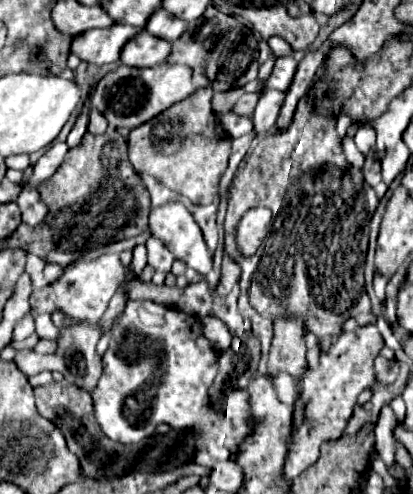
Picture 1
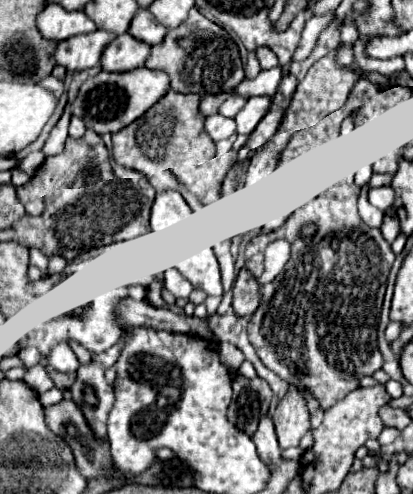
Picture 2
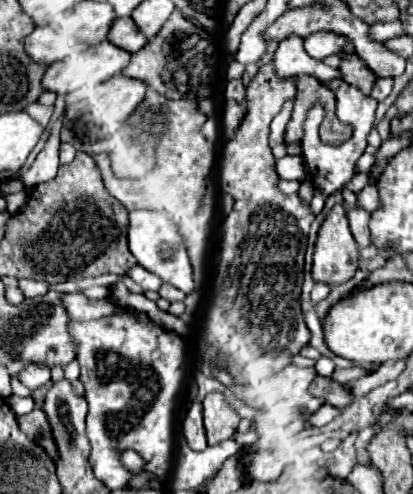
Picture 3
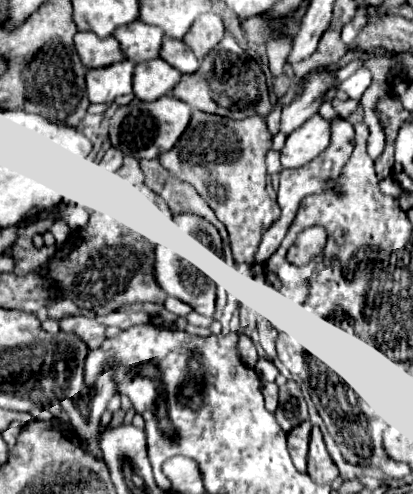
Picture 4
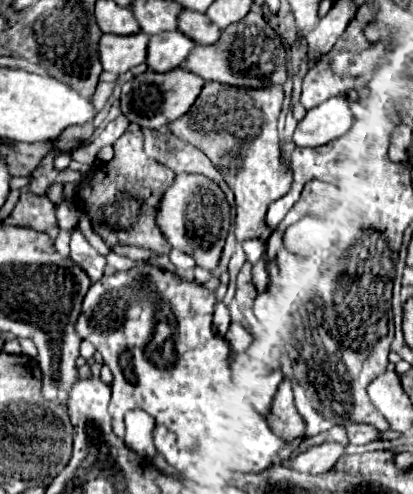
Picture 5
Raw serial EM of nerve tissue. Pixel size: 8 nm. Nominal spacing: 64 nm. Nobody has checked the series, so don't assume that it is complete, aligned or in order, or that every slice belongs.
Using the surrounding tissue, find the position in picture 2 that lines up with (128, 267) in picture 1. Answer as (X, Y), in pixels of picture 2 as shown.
(146, 298)

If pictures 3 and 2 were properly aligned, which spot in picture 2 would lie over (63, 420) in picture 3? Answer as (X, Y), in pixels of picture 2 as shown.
(89, 412)

